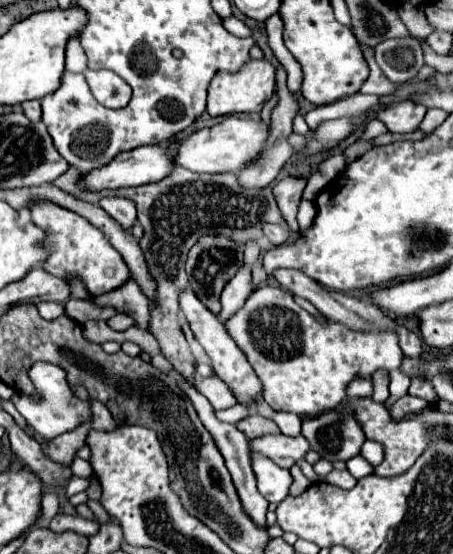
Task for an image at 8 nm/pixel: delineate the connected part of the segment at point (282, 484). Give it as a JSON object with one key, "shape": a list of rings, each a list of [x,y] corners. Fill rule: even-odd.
{"shape":[[[251,454],[251,468],[255,472],[259,492],[269,502],[279,504],[289,494],[289,486],[293,482],[289,470],[275,466],[275,462],[263,454]]]}

